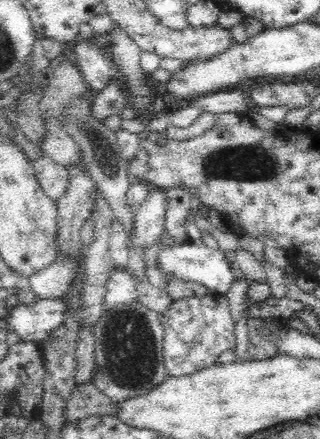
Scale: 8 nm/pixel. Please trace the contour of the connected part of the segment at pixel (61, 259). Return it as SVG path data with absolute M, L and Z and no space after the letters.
M58 254L54 263L29 277L29 289L34 291L36 299L58 299L58 297L63 297L72 285L75 276L75 265L82 260L85 261L85 257L75 259L75 257L65 257L65 255Z

